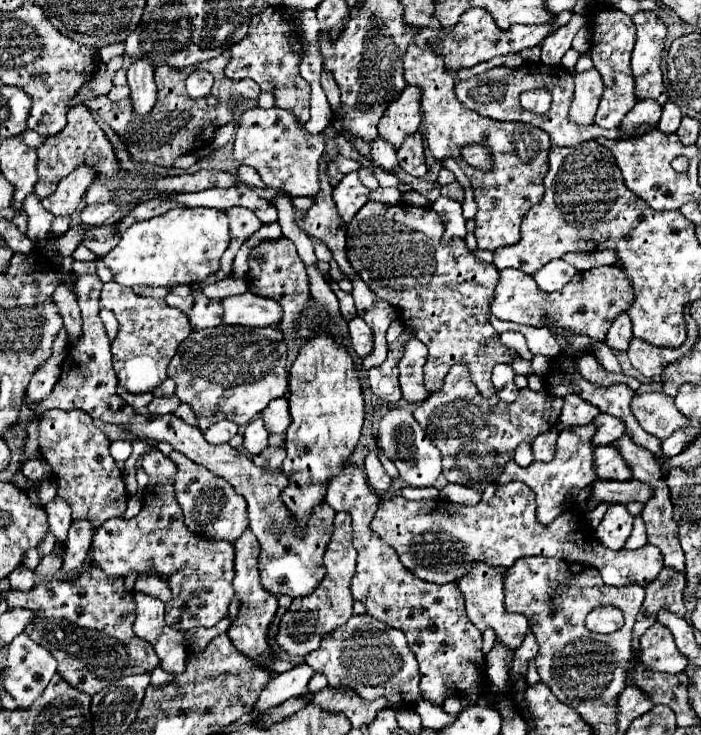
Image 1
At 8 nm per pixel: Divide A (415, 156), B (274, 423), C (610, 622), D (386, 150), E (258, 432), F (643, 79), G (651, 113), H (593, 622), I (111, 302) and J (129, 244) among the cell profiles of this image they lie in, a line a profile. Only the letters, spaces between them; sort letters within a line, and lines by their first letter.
A
B
C H
D
E
F
G
I
J

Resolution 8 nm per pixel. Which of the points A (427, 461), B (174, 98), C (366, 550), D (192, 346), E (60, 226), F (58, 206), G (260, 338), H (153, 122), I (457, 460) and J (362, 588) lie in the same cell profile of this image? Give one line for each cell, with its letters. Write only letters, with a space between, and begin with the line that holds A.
A
B H
C J
D G
E
F
I

